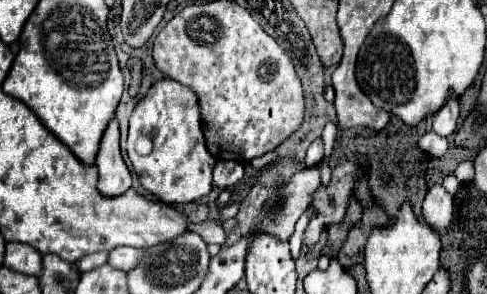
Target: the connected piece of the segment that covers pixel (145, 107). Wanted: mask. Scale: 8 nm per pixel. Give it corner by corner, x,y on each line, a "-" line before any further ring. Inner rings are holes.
162,78
154,82
146,96
136,104
130,116
126,150
140,184
162,202
196,202
212,190
212,170
216,160
204,142
198,100
192,88
182,86
176,80
-
143,136
152,136
152,152
142,154
137,151
137,142

